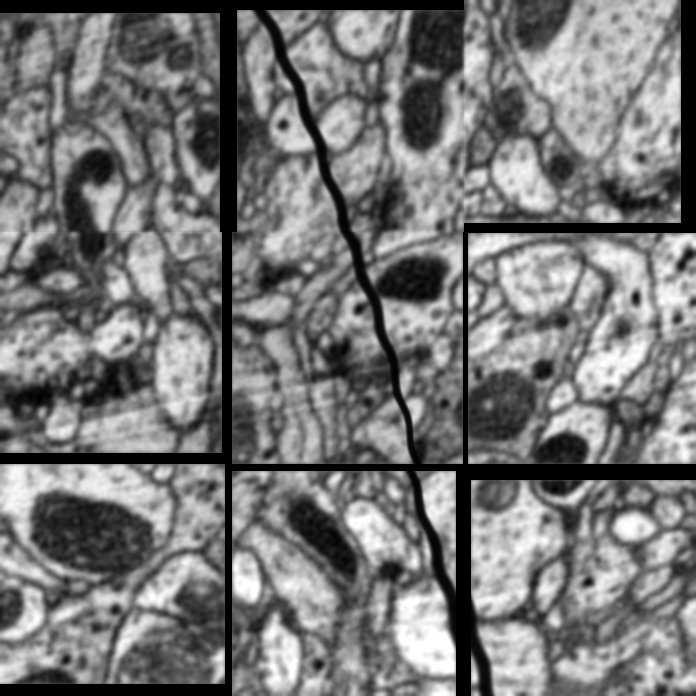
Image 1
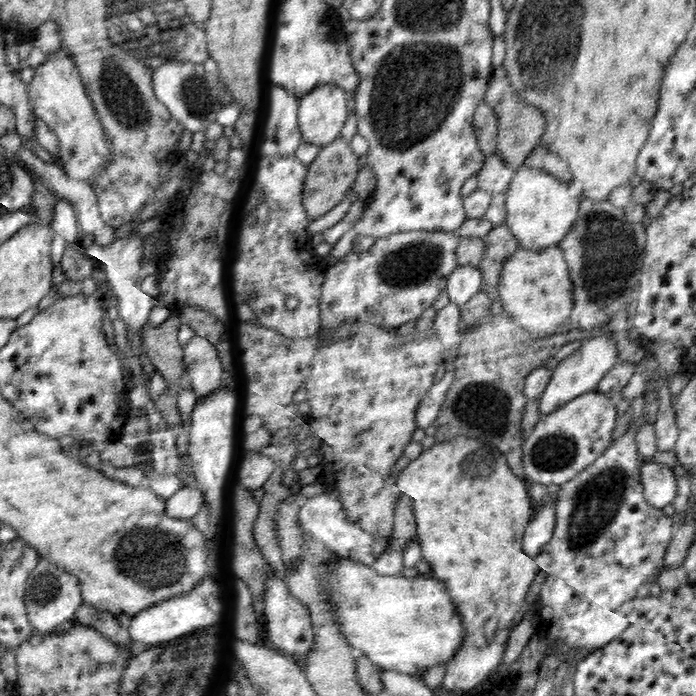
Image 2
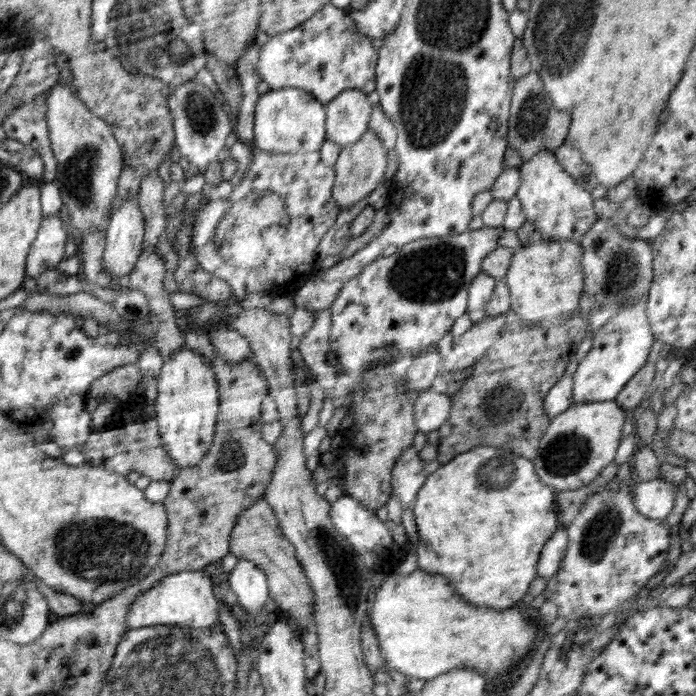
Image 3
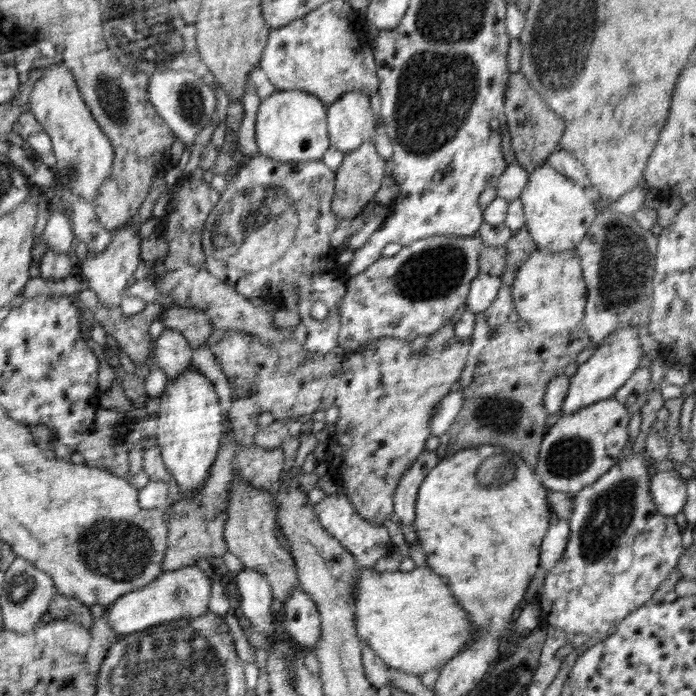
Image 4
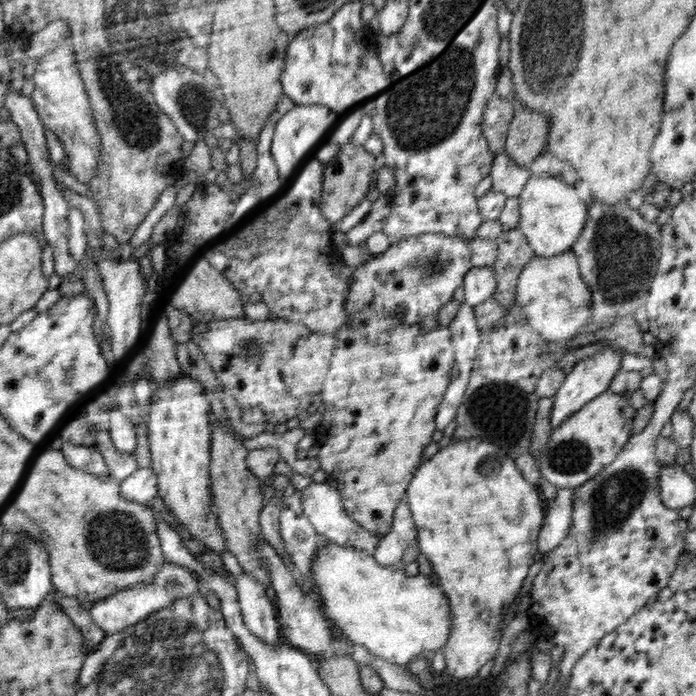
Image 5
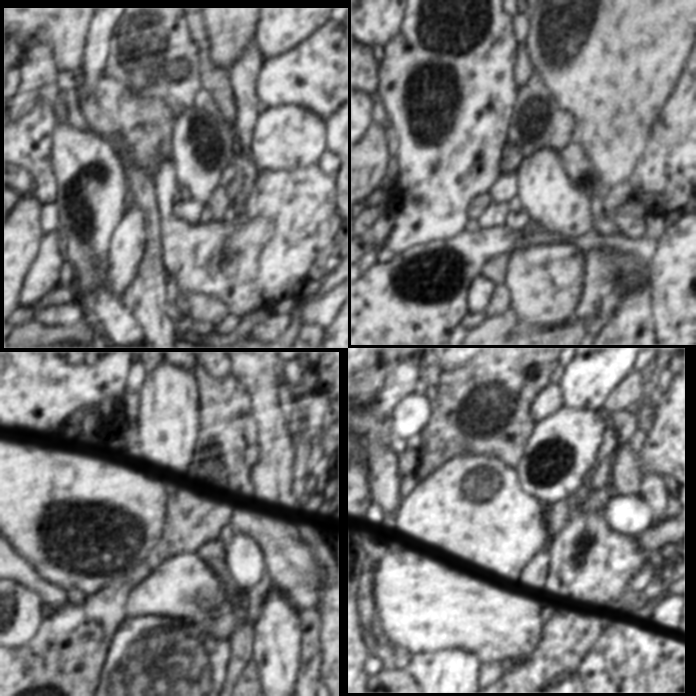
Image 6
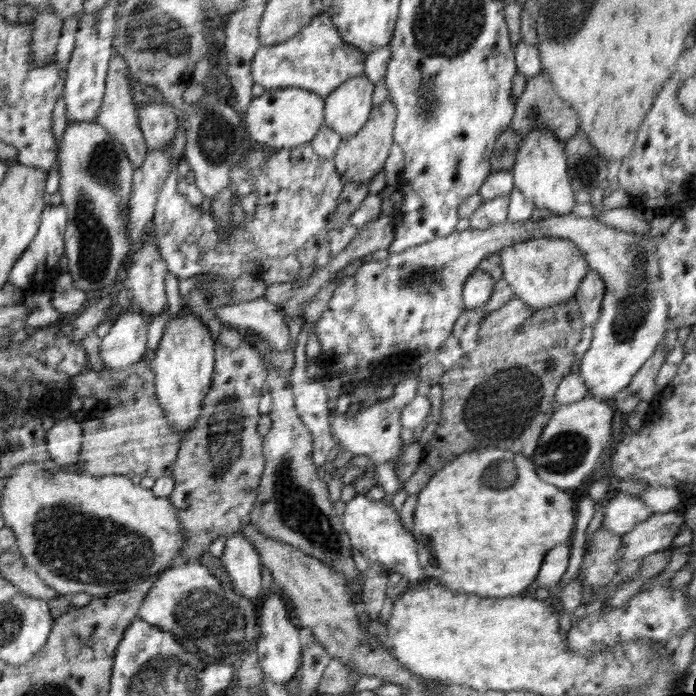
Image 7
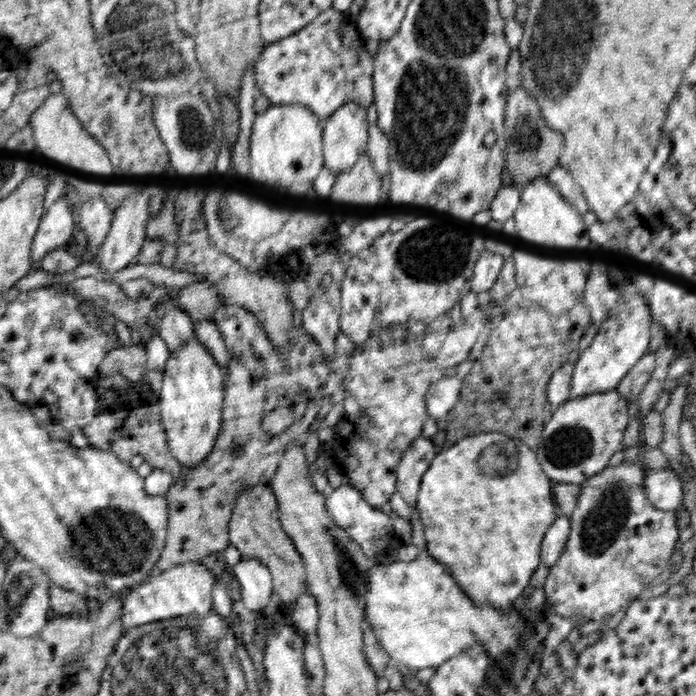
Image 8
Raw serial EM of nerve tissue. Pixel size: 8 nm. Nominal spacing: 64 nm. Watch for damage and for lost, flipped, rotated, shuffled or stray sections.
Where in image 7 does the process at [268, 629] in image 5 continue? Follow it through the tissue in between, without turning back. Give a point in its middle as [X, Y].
[243, 563]

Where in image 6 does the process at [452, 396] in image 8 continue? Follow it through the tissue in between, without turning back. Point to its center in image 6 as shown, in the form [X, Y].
[410, 416]

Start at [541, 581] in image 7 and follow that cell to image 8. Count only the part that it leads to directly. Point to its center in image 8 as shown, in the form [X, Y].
[557, 535]

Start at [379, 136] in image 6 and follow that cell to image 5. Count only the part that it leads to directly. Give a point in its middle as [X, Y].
[346, 180]

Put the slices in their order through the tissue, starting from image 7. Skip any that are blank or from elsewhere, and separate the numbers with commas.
7, 1, 6, 3, 8, 4, 2, 5

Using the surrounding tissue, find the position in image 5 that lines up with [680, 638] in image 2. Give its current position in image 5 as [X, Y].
[693, 643]

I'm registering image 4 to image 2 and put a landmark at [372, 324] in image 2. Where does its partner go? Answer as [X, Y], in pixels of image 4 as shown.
[396, 331]

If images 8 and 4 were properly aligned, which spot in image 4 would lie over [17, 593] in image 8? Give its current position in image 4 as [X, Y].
[16, 597]

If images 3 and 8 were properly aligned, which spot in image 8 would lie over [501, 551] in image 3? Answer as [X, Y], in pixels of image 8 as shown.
[503, 540]

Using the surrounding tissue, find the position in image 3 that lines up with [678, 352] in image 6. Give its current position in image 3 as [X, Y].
[693, 344]

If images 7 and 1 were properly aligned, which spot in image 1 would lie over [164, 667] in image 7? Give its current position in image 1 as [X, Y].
[163, 652]

